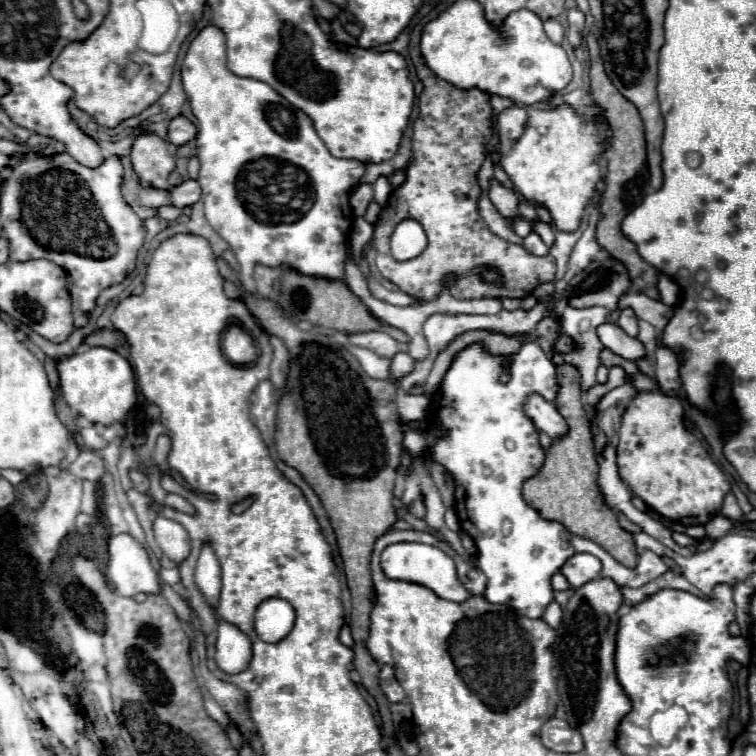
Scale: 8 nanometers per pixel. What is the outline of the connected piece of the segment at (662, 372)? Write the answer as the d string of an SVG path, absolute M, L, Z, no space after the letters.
M662 344L656 350L656 382L660 392L672 394L680 390L680 376L678 376L678 360L674 352Z

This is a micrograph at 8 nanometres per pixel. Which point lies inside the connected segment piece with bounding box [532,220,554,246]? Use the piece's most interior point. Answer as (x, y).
(543, 230)

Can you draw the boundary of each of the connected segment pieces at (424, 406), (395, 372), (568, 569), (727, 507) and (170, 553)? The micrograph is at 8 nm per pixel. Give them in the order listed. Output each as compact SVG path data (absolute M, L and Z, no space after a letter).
M397 390L396 409L402 418L402 424L408 424L410 420L420 420L426 416L430 403L430 398L424 394L410 394L405 390Z
M396 354L392 358L392 364L390 364L390 372L392 372L390 378L392 380L398 380L400 376L408 374L412 370L412 364L414 364L414 360L408 354Z
M574 554L562 568L560 572L566 576L566 580L570 582L572 588L578 588L594 578L600 576L602 564L596 556L592 554Z
M730 492L726 498L724 498L724 504L720 508L720 514L730 518L730 520L742 520L744 518L744 512L740 510L738 502L736 502L736 496Z
M158 516L154 520L154 534L160 550L164 556L168 556L172 562L180 564L190 554L190 540L184 530L184 526L178 526L178 522L168 520L164 516Z

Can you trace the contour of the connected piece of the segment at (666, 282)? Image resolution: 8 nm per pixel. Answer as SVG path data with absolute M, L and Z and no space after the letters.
M664 274L658 276L658 292L660 292L660 300L664 304L668 304L668 306L674 306L674 304L680 302L680 288L678 288L678 284L672 278L664 276Z

